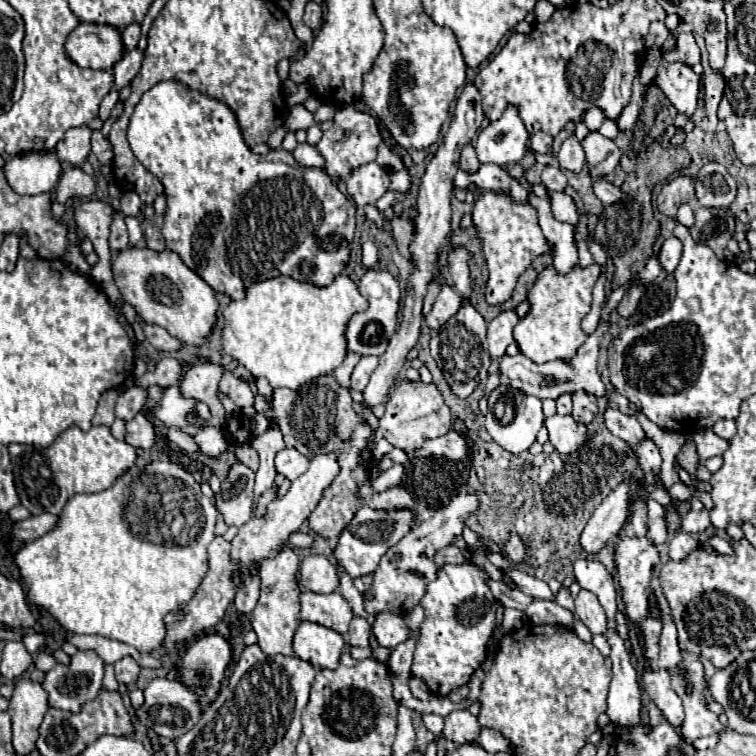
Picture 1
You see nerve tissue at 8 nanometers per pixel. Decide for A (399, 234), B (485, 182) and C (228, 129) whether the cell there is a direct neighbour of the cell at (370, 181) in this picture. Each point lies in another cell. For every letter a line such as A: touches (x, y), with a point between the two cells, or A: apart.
A: apart
B: apart
C: touches (350, 198)

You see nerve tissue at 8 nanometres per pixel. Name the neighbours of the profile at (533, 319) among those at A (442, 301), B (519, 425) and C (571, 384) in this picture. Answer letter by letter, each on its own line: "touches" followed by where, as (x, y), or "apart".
A: apart
B: apart
C: touches (553, 359)

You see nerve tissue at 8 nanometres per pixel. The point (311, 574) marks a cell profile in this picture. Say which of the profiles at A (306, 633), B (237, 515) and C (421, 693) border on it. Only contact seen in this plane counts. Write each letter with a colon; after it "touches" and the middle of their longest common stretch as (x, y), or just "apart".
A: apart
B: apart
C: apart

